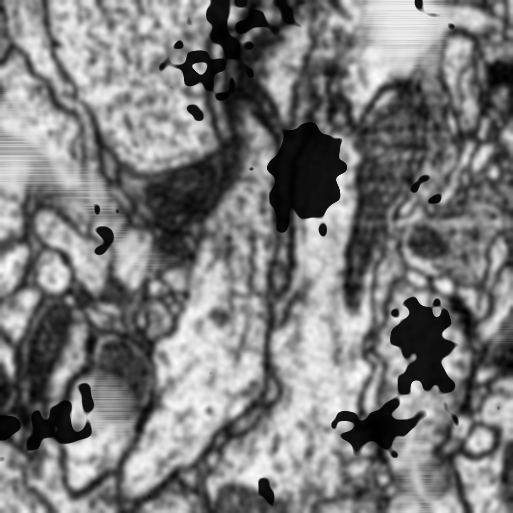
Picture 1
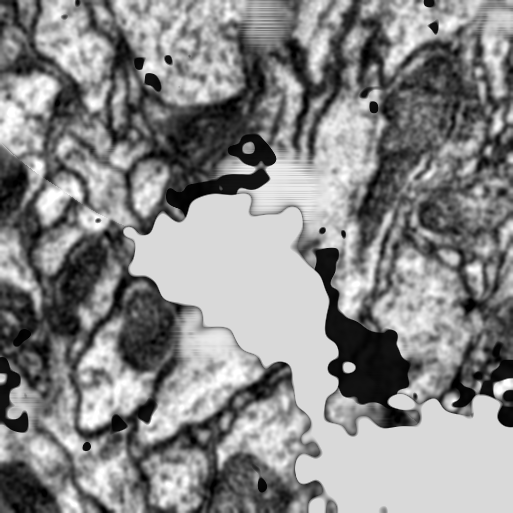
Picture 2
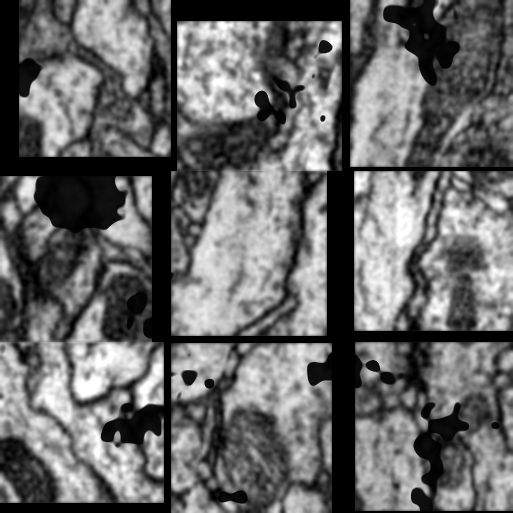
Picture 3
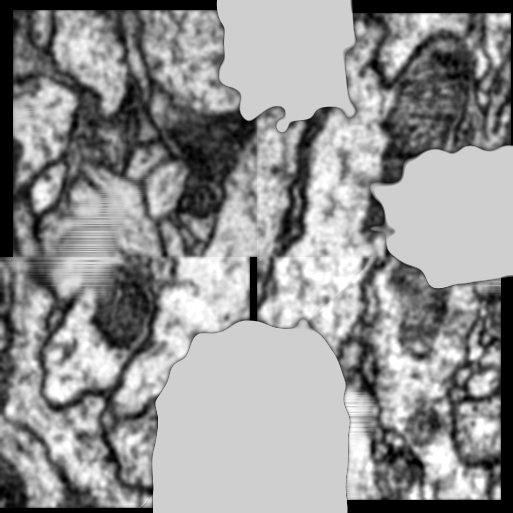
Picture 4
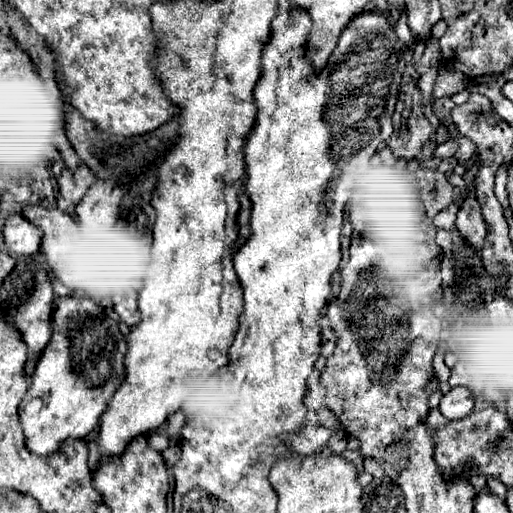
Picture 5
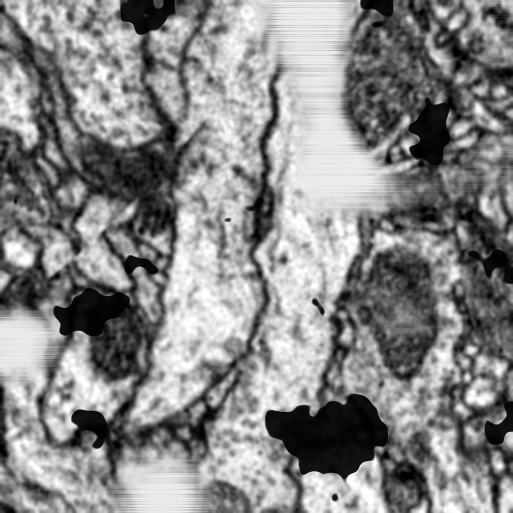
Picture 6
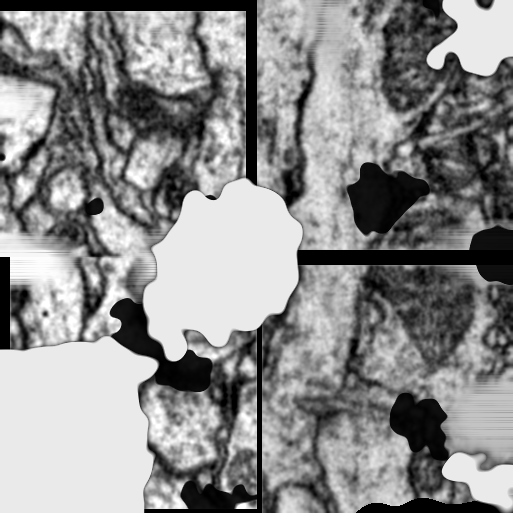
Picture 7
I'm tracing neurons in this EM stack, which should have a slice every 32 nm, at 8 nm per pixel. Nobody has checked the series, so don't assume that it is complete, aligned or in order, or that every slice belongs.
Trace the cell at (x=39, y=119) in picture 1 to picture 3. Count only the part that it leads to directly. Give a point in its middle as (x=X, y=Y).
(x=105, y=21)

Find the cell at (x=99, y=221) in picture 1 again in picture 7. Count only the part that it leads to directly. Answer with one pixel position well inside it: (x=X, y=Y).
(x=123, y=134)

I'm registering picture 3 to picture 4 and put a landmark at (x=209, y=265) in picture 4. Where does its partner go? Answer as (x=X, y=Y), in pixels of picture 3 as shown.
(x=223, y=260)

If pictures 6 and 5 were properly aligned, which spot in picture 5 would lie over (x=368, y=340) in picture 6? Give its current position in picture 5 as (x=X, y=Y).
(x=346, y=348)

